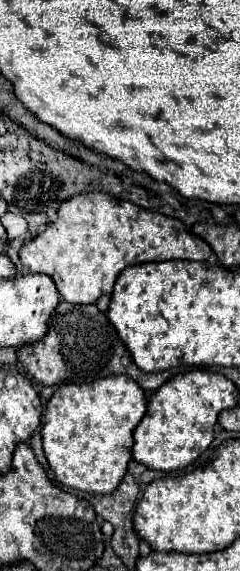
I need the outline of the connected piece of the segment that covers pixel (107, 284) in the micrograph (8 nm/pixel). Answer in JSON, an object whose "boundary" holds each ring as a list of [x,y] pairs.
{"boundary":[[[90,192],[78,194],[58,208],[58,218],[46,226],[42,234],[38,234],[32,242],[24,244],[20,250],[20,262],[30,268],[30,272],[44,272],[48,274],[60,292],[60,296],[70,304],[94,304],[102,294],[112,294],[112,286],[118,274],[134,264],[144,262],[160,262],[160,260],[208,260],[212,254],[210,246],[190,234],[186,226],[176,220],[168,218],[158,212],[144,210],[132,202],[118,200],[110,194]]]}

